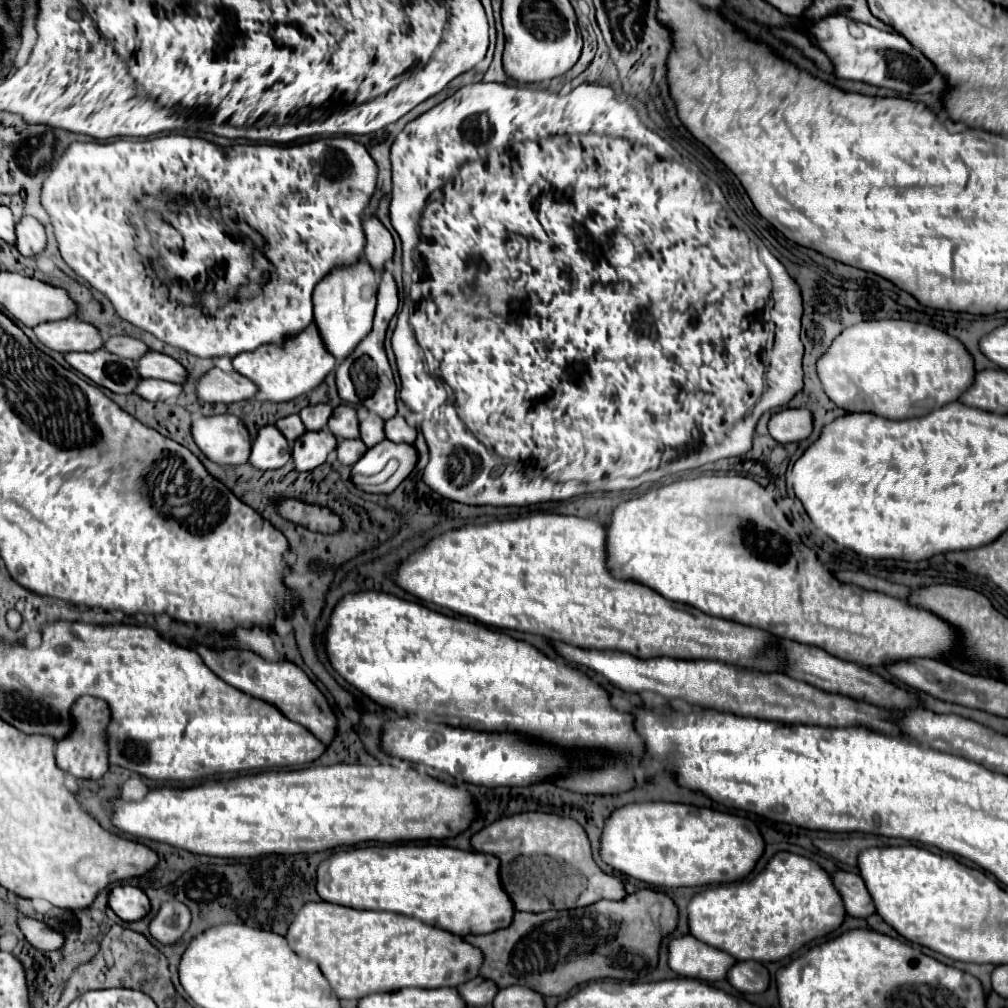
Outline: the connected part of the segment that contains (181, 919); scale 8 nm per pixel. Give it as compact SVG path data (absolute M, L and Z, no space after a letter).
M164 901L156 917L150 921L150 935L164 945L172 945L180 939L188 925L190 909L180 901Z

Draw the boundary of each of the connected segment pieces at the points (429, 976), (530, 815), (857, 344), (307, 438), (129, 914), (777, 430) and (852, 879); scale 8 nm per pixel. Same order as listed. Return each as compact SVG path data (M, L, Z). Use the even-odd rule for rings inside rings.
M326 901L302 905L302 909L296 913L294 921L286 931L286 941L296 955L318 963L322 975L332 985L338 999L360 999L370 993L396 991L402 987L424 987L424 989L456 987L460 983L474 979L482 963L480 949L462 941L462 937L458 935L452 935L438 927L430 927L414 917L388 913L388 911L356 911Z
M526 811L498 819L470 837L474 851L492 853L500 863L500 883L516 911L540 913L548 909L586 907L600 899L622 899L624 885L606 875L590 855L590 843L584 829L568 817L554 813ZM560 871L572 871L574 877L558 877Z
M886 319L844 329L816 361L816 373L824 393L840 409L908 419L956 401L970 387L974 363L962 343L948 333L924 323Z
M306 431L298 441L294 441L292 447L292 459L296 465L296 471L312 471L318 465L322 465L330 451L336 449L336 439L322 431Z
M116 885L114 889L110 889L108 905L122 921L138 921L150 909L144 891L132 885Z
M784 409L770 417L768 433L778 443L794 443L806 439L812 431L812 417L808 409Z
M834 871L834 873L830 873L830 879L832 879L836 891L840 893L848 915L868 917L870 913L874 913L874 903L870 901L866 887L862 885L862 879L856 873Z

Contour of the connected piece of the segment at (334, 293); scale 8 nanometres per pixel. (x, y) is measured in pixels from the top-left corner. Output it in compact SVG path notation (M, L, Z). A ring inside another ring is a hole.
M364 261L354 265L354 269L338 269L338 273L332 273L314 289L314 323L326 351L336 359L336 363L348 359L358 343L370 333L376 307L376 291L378 281L374 273L370 273L370 265Z

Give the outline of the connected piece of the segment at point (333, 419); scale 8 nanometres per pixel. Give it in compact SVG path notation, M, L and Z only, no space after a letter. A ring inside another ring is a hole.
M350 405L336 407L328 419L328 429L336 439L356 439L358 437L356 411Z

